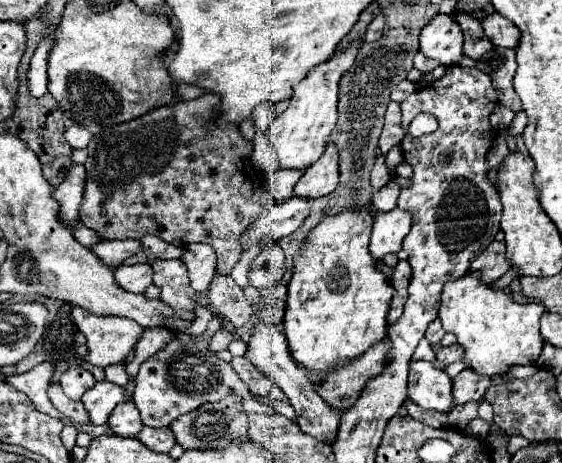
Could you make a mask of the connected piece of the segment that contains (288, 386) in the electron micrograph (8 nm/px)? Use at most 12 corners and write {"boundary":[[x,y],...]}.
{"boundary":[[258,323],[246,359],[286,393],[306,435],[336,441],[340,413],[290,357],[282,327]]}

